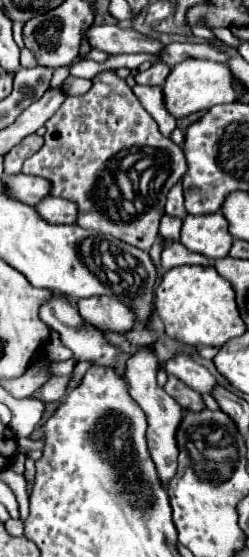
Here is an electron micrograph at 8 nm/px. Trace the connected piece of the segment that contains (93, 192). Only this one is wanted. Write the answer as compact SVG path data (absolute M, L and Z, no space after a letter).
M116 71L100 73L92 81L94 85L88 93L68 97L58 109L58 115L52 115L46 121L44 147L26 159L22 173L50 179L54 197L78 203L80 227L112 235L132 247L148 251L158 239L158 225L164 215L166 195L188 171L186 157L180 145L158 131L154 119L138 103L132 89L116 75Z

